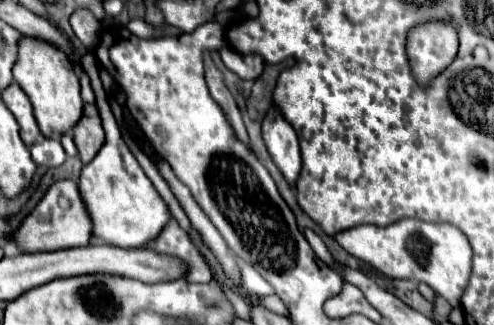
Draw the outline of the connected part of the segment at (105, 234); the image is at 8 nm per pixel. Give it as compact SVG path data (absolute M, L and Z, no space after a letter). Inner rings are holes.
M87 52L82 56L81 65L90 78L96 96L96 107L98 107L102 125L106 131L104 147L82 169L82 175L78 181L82 199L94 221L94 233L96 233L98 241L116 245L116 247L144 247L150 241L158 239L158 235L166 229L166 225L170 221L168 205L162 201L162 197L154 189L152 181L144 175L136 157L130 153L128 145L122 139L116 117L112 115L112 109L108 105L108 97L106 97L106 91L104 91L99 76L95 55Z

